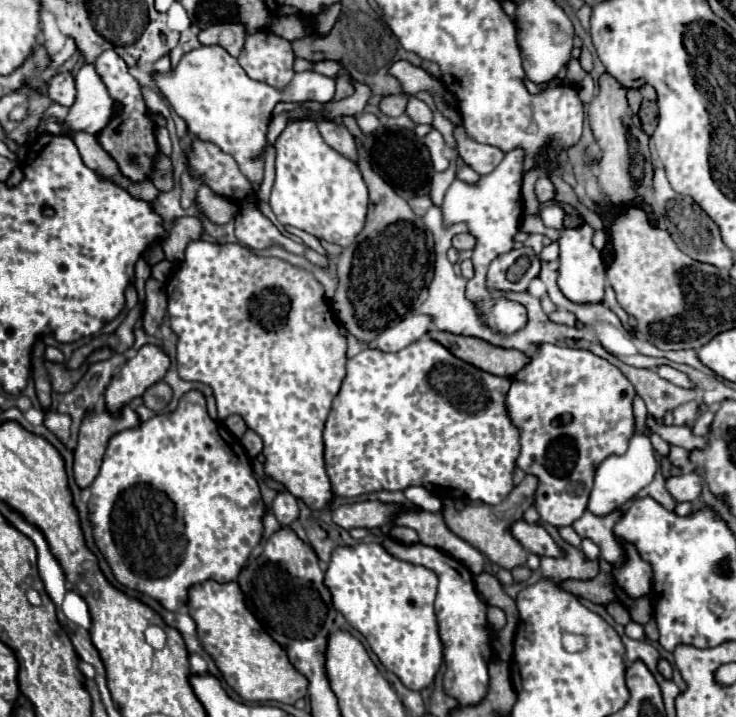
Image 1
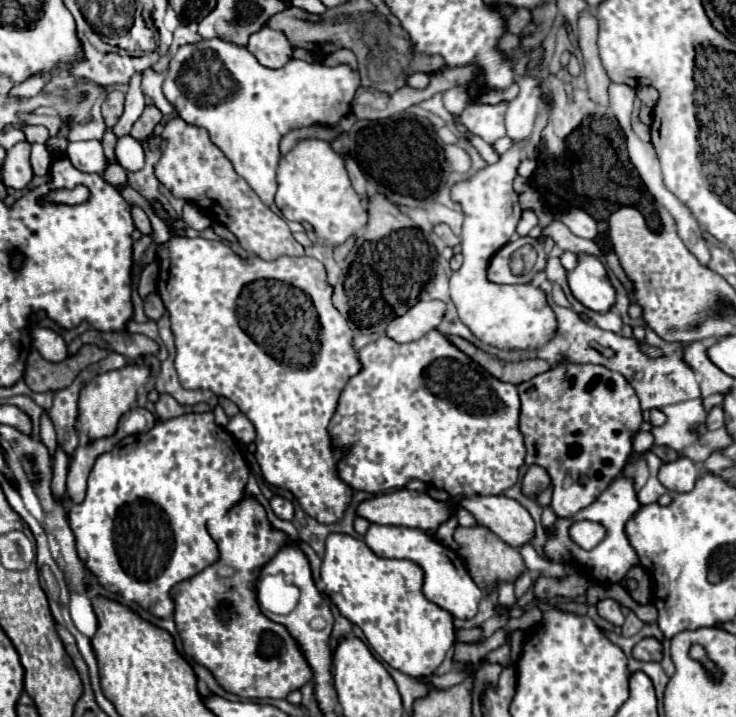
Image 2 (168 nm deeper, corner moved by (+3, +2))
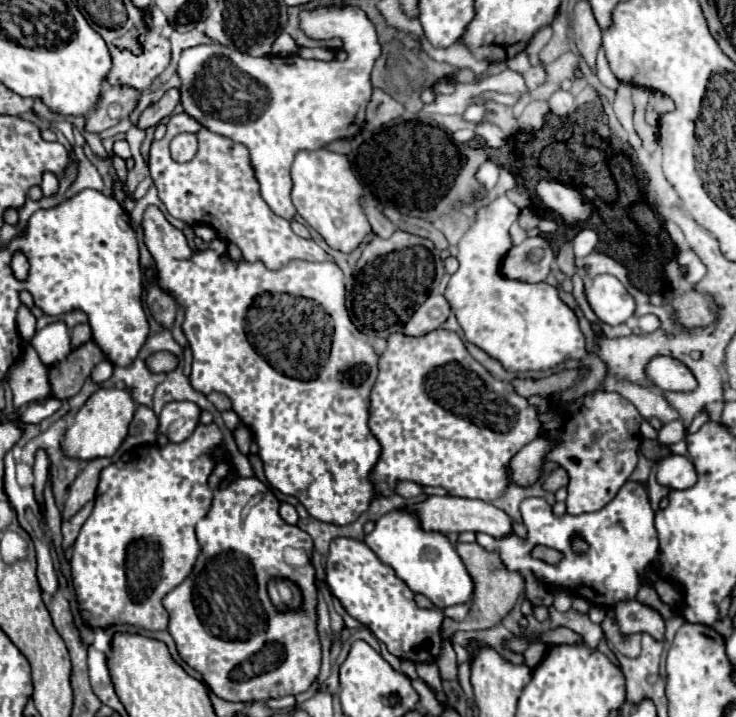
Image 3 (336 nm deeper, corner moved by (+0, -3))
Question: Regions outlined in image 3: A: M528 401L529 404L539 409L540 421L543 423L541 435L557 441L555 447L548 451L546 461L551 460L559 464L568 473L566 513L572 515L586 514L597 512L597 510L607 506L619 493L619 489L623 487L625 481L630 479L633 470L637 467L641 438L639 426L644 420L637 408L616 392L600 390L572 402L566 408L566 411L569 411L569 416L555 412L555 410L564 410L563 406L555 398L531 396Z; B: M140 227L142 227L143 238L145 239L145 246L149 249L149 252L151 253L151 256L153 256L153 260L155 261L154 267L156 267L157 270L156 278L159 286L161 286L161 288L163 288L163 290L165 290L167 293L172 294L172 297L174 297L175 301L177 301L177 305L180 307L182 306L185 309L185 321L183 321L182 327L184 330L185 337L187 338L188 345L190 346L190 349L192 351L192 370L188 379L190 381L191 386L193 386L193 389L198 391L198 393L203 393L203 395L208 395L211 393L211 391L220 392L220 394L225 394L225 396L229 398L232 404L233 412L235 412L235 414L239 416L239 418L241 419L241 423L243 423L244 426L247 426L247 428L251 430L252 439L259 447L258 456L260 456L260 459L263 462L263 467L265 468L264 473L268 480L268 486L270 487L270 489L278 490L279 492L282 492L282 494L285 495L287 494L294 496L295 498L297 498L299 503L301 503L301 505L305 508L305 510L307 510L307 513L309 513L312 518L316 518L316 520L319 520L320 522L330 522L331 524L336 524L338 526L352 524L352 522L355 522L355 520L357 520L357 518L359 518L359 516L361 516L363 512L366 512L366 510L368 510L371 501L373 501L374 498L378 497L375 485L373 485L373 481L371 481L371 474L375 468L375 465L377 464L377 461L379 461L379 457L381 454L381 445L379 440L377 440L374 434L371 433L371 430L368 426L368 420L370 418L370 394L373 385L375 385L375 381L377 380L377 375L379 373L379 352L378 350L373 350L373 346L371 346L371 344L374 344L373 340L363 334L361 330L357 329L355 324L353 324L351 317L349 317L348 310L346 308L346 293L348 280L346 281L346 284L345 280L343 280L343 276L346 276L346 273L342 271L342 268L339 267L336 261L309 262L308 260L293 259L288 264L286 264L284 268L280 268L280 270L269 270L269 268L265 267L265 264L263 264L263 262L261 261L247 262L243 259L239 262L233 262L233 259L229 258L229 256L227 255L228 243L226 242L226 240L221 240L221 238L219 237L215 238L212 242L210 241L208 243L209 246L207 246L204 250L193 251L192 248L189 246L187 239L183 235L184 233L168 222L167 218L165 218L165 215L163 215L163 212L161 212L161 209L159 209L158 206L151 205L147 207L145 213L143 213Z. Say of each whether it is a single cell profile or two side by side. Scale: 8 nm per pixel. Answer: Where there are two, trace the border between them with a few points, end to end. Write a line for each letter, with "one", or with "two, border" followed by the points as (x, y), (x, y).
A: one
B: one

